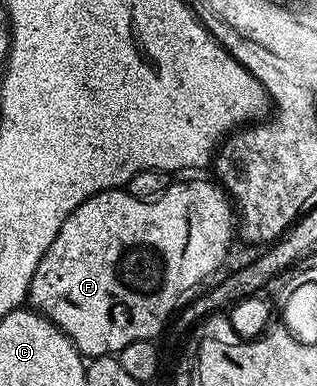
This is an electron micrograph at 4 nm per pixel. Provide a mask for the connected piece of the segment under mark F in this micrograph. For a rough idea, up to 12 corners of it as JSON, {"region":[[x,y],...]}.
{"region":[[215,181],[107,190],[27,305],[85,359],[156,340],[234,238]]}

